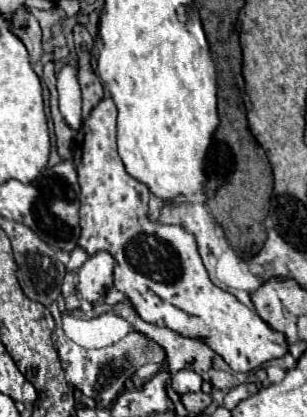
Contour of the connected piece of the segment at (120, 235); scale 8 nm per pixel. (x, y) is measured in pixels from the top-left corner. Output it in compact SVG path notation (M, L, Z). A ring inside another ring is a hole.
M105 97L97 103L91 115L83 121L79 135L75 137L73 155L75 167L79 173L79 187L81 187L81 235L77 245L85 249L89 255L97 251L107 251L115 259L115 289L125 293L131 305L135 307L137 315L153 325L169 327L183 337L203 339L217 355L225 359L225 363L239 373L249 373L263 365L265 361L283 357L289 349L285 335L269 329L261 317L237 301L231 293L219 289L211 279L201 261L197 251L195 235L189 233L181 225L161 225L149 219L149 189L145 183L137 181L125 171L125 165L117 153L117 137L115 137L115 121L117 121L117 107L111 97Z

